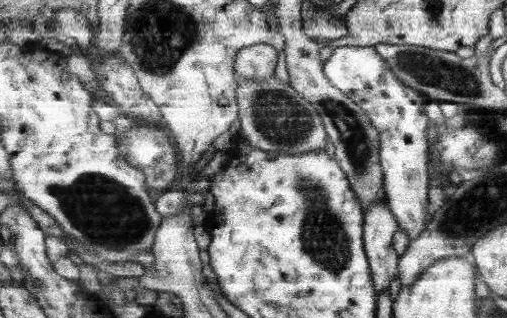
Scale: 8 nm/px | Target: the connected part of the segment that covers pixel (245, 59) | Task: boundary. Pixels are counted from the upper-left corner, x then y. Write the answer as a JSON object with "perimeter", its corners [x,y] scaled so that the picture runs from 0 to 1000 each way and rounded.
{"perimeter":[[[523,135],[475,154],[464,192],[471,242],[497,255],[538,248],[544,211],[548,211],[548,160]]]}

